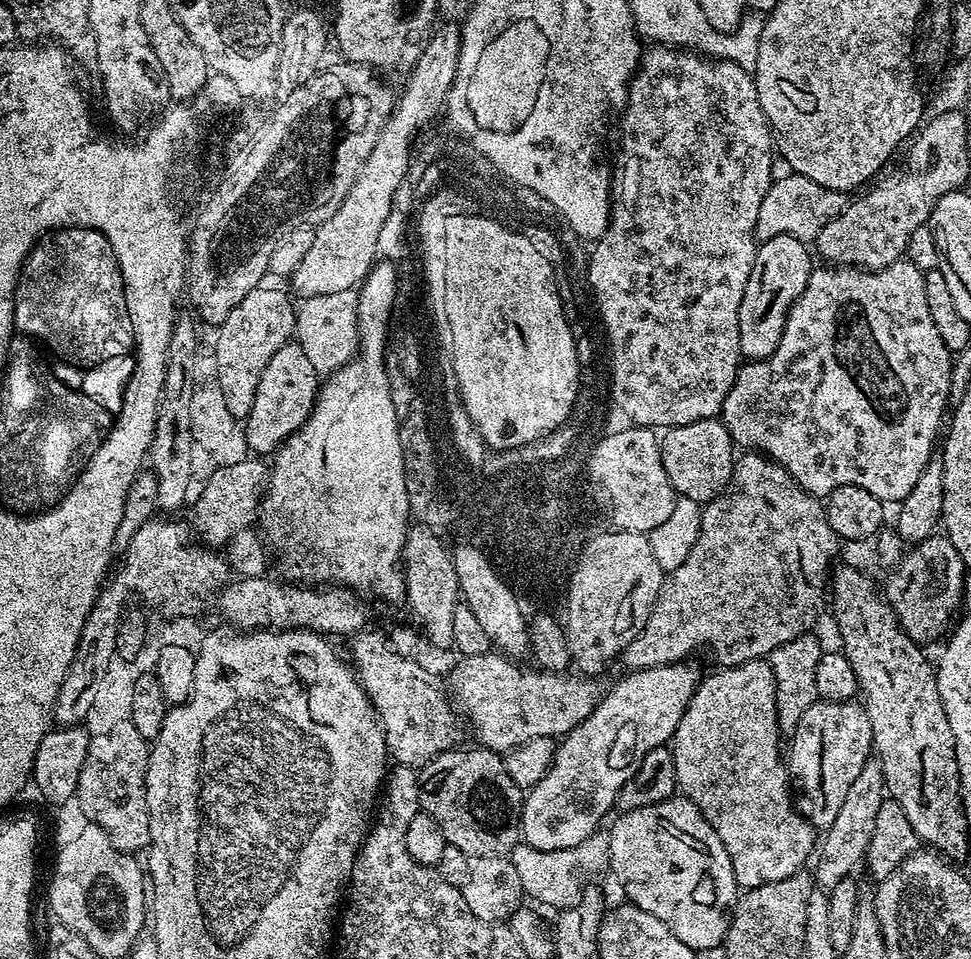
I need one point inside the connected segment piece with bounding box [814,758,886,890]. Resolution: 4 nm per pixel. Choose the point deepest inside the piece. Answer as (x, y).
(845, 842)

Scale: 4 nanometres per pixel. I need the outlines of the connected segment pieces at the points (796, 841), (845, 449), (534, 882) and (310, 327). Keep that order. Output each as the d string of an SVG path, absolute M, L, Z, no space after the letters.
M762 659L729 668L717 667L715 671L701 679L682 714L682 722L678 722L672 735L670 747L676 783L679 791L702 810L714 834L722 838L722 846L726 846L726 854L730 854L730 866L741 889L766 886L766 882L782 882L782 878L790 878L807 865L804 863L808 855L809 860L813 855L818 836L812 825L797 812L794 803L782 744L780 748L782 733L776 713L774 670L770 670L767 659Z
M792 236L772 237L757 247L754 266L750 270L750 282L746 282L746 294L742 294L742 306L738 310L740 355L747 362L741 363L734 378L734 386L730 386L730 394L726 394L724 399L724 425L737 449L755 450L775 460L811 496L827 498L831 492L838 490L838 486L862 486L862 490L870 490L874 498L885 502L899 502L906 498L906 494L910 494L910 490L914 490L918 474L926 470L928 459L934 455L935 448L932 447L935 444L937 447L938 437L941 435L942 425L950 408L948 395L954 353L946 346L946 342L942 342L934 326L934 318L930 318L924 273L907 258L901 258L890 266L875 270L823 266L824 268L816 268L812 272L811 255L813 256L813 253L809 245Z
M603 835L591 836L586 843L576 848L539 852L523 842L516 845L510 853L512 865L518 870L518 878L522 878L525 897L537 900L540 904L553 904L556 910L571 905L582 891L580 874L591 864L604 864L608 858L608 842Z
M357 293L318 294L299 301L296 308L295 343L302 346L306 358L314 365L318 374L331 374L338 371L356 355L360 343L360 331L356 325Z

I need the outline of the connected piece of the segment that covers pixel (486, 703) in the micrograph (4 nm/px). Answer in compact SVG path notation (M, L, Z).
M495 650L477 656L461 655L457 660L457 664L452 668L451 699L458 708L460 703L459 711L464 711L469 722L476 727L476 736L480 739L477 741L491 752L506 754L511 748L530 742L530 738L563 738L600 705L602 687L600 688L599 679L590 676L568 676L569 674L564 672L546 672L535 667L519 668L515 659Z

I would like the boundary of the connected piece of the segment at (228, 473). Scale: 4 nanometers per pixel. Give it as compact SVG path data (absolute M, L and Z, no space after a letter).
M237 458L232 464L220 464L215 470L207 473L205 480L208 481L205 482L204 489L196 500L196 509L192 512L190 526L203 543L224 546L234 534L249 527L253 521L254 509L257 507L258 497L266 480L266 468L256 460Z

